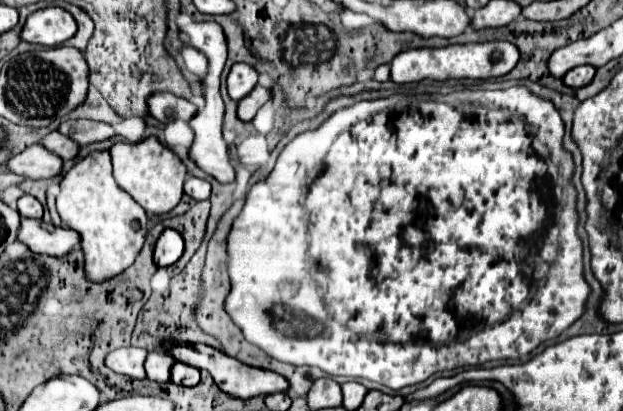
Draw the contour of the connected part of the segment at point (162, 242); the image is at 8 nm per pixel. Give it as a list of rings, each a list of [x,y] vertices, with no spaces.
[[[165,229],[155,243],[155,263],[159,267],[173,265],[183,253],[183,237],[175,229]]]

